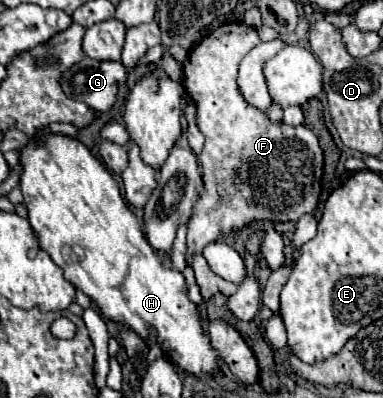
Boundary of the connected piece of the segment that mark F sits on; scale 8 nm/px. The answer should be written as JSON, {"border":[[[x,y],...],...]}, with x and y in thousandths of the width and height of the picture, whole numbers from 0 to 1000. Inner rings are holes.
{"border":[[[637,53],[590,58],[538,88],[507,123],[491,128],[486,153],[475,158],[480,178],[480,224],[507,249],[517,289],[517,324],[533,334],[538,359],[517,389],[527,425],[527,480],[517,505],[501,520],[501,545],[491,555],[491,646],[486,661],[501,661],[501,636],[522,636],[533,616],[559,611],[590,590],[606,590],[637,575],[653,560],[747,560],[778,555],[794,535],[820,535],[836,500],[836,450],[846,440],[846,379],[830,359],[820,329],[799,314],[747,314],[742,304],[700,299],[695,279],[653,264],[616,209],[621,163],[632,143],[679,108],[663,68]]]}

